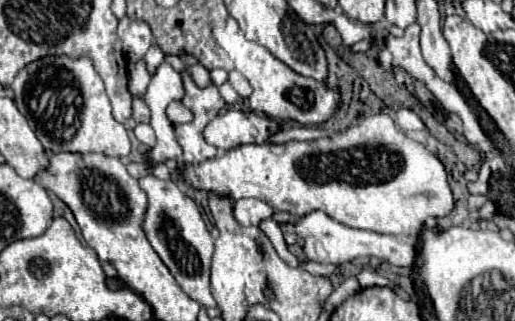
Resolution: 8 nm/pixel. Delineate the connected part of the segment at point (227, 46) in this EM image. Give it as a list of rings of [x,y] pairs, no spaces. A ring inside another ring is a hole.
[[[234,24],[234,30],[224,30],[224,28],[214,28],[214,36],[218,40],[218,44],[228,52],[228,60],[232,63],[232,68],[212,68],[210,77],[212,83],[221,86],[228,79],[228,73],[235,68],[238,72],[242,72],[250,86],[254,88],[254,92],[248,96],[248,108],[260,114],[266,114],[270,118],[276,120],[294,120],[298,124],[310,126],[310,124],[324,124],[326,120],[330,120],[342,100],[340,100],[340,90],[338,88],[328,88],[328,84],[318,82],[314,78],[306,78],[298,72],[294,72],[290,66],[286,66],[284,62],[280,62],[276,56],[272,56],[264,46],[260,46],[258,42],[250,42],[244,38],[242,30],[238,28],[238,24]]]

